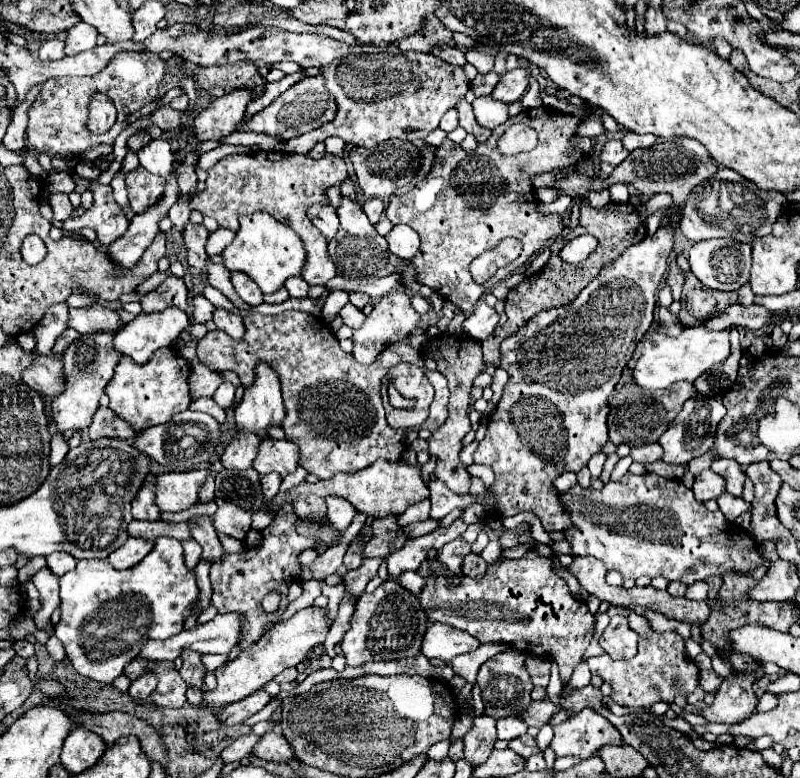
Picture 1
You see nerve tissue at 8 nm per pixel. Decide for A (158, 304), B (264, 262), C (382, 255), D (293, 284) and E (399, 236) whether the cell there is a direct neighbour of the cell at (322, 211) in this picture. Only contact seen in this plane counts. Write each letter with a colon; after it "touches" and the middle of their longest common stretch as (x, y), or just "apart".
A: apart
B: apart
C: touches (338, 224)
D: apart
E: apart

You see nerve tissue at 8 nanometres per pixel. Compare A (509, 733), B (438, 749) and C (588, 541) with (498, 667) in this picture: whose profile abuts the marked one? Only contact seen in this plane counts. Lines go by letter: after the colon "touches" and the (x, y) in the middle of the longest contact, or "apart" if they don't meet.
A: touches (507, 717)
B: apart
C: apart

